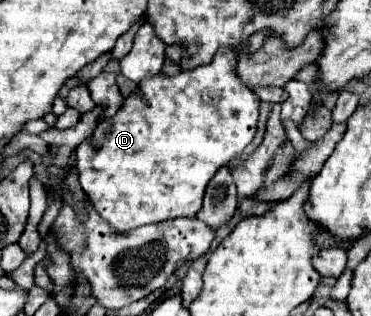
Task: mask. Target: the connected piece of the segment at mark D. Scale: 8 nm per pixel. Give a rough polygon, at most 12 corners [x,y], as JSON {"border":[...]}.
{"border":[[252,34],[152,74],[76,150],[116,232],[196,216],[254,140]]}

